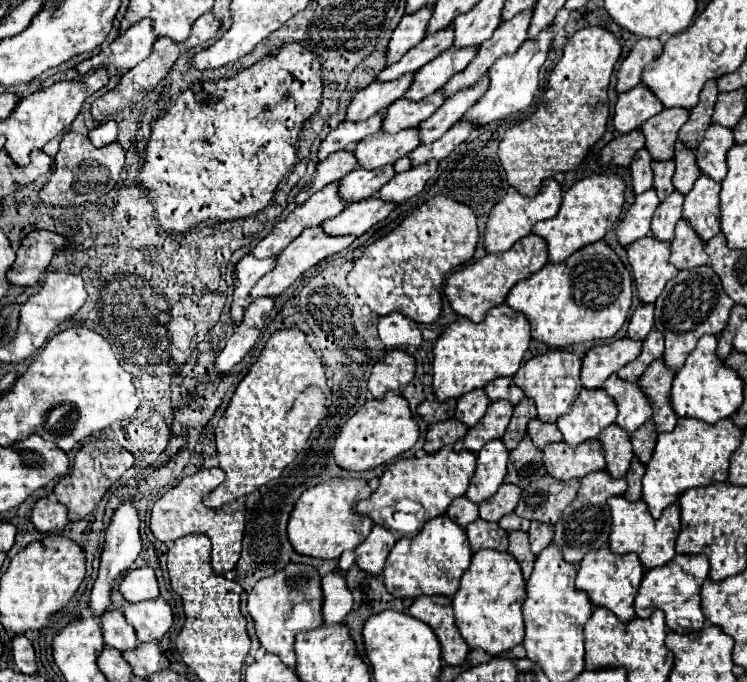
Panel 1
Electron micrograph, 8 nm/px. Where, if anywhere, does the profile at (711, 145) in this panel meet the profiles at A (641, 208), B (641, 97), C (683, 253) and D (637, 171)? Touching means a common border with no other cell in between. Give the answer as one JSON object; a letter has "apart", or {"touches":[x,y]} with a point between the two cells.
{"A":"apart","B":"apart","C":"apart","D":"apart"}

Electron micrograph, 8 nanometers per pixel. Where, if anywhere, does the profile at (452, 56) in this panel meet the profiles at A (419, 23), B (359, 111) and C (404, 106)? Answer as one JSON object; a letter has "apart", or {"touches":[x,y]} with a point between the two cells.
{"A":"apart","B":{"touches":[411,85]},"C":{"touches":[424,96]}}

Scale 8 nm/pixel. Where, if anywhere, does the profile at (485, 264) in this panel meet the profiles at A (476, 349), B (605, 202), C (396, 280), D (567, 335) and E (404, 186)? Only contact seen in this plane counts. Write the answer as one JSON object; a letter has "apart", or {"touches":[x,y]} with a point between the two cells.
{"A":{"touches":[485,315]},"B":{"touches":[545,244]},"C":{"touches":[449,274]},"D":{"touches":[522,280]},"E":"apart"}

